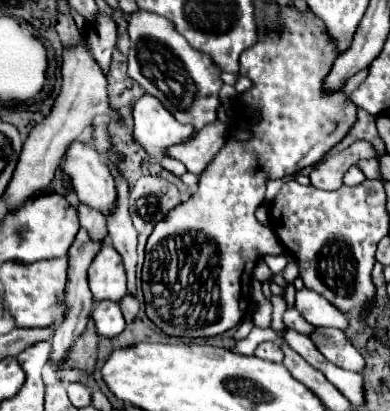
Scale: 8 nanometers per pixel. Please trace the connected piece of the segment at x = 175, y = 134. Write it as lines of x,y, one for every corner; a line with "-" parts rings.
144,94
134,104
136,120
136,142
156,160
168,156
168,148
176,144
186,144
196,136
196,130
188,124
180,124
162,104
150,94

